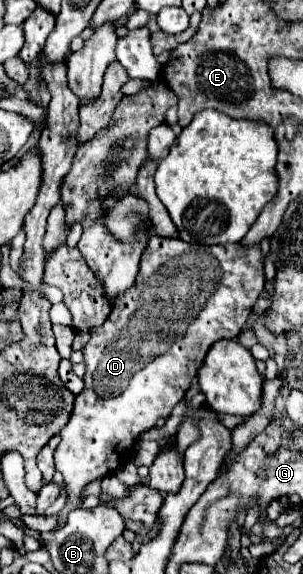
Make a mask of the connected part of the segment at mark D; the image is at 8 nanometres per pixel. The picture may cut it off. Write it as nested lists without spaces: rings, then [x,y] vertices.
[[[151,236],[149,238],[149,246],[145,248],[145,254],[141,256],[141,266],[139,266],[139,274],[137,274],[137,280],[135,284],[125,292],[121,294],[115,304],[113,304],[113,310],[111,314],[107,316],[105,324],[103,326],[97,326],[91,330],[91,340],[87,342],[87,346],[83,348],[83,356],[85,356],[85,364],[87,364],[87,374],[83,376],[83,382],[85,382],[85,388],[81,394],[77,394],[75,398],[75,406],[73,406],[73,412],[71,412],[71,420],[67,422],[67,426],[61,430],[61,442],[55,450],[55,466],[57,470],[65,476],[65,490],[69,492],[69,504],[59,512],[61,516],[61,522],[55,530],[59,530],[65,520],[67,520],[67,514],[75,508],[79,508],[81,504],[81,492],[85,488],[85,484],[89,484],[91,480],[99,478],[99,476],[107,476],[111,474],[113,470],[119,468],[121,464],[121,456],[119,456],[119,448],[131,448],[139,436],[139,432],[145,432],[149,428],[155,426],[155,422],[159,418],[167,418],[171,414],[171,410],[175,408],[177,402],[183,400],[187,388],[191,386],[195,374],[197,374],[197,368],[201,366],[207,350],[221,338],[235,338],[241,328],[245,326],[259,294],[263,292],[265,288],[265,270],[263,270],[263,256],[261,256],[261,248],[259,244],[253,244],[253,246],[243,246],[243,244],[229,244],[229,246],[197,246],[197,244],[189,244],[189,242],[183,242],[181,238],[161,238],[161,236]]]

